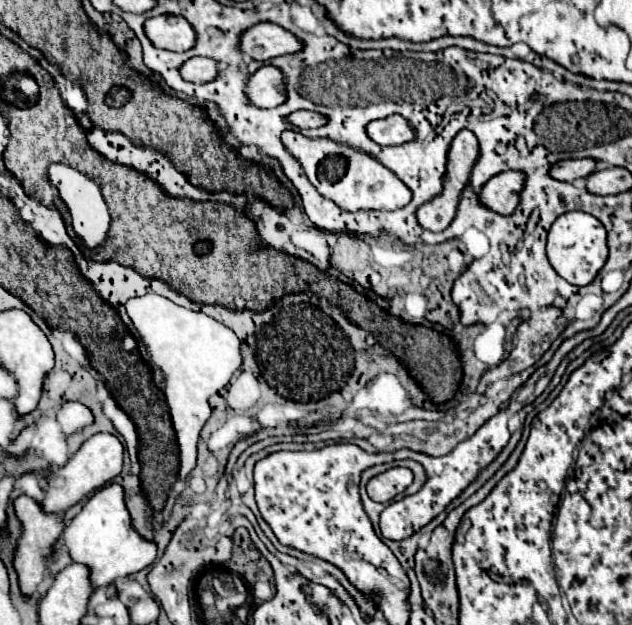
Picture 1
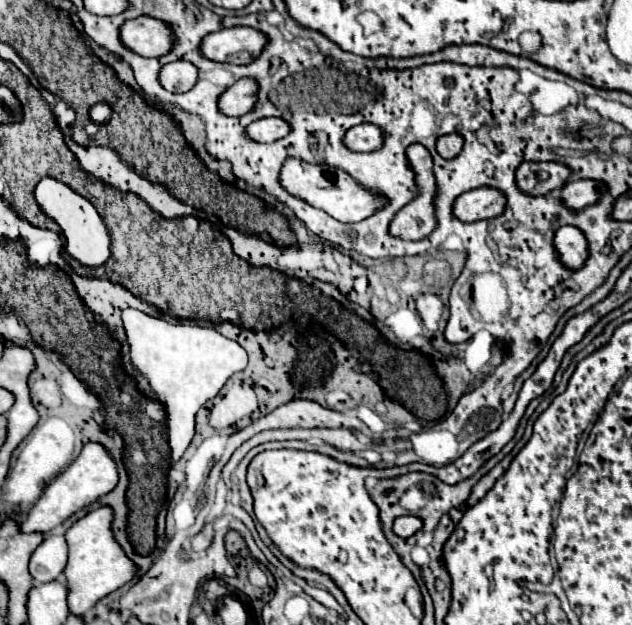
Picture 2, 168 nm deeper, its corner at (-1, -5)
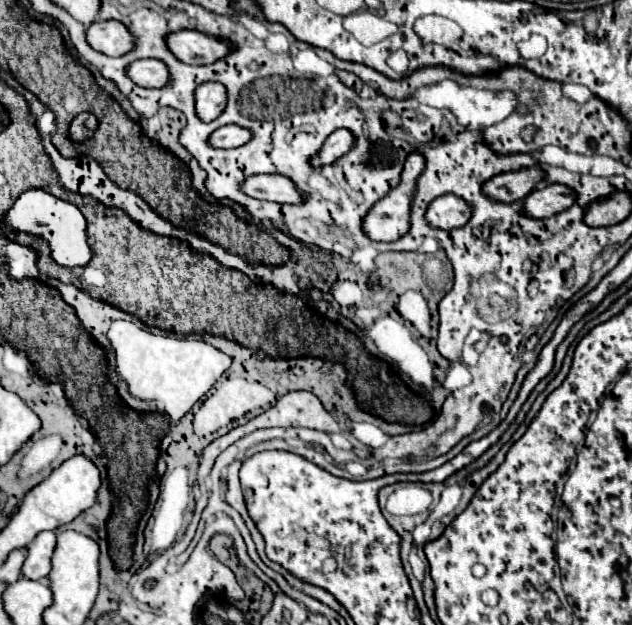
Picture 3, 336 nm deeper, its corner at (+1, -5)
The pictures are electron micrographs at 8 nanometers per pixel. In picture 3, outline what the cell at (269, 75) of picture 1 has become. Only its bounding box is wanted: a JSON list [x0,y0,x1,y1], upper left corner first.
[196,83,228,121]

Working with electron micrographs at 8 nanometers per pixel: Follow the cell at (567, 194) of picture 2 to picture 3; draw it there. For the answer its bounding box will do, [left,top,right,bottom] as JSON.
[522,183,576,219]

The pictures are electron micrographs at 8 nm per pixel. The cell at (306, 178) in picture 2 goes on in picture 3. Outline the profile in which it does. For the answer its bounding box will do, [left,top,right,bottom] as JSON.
[244,175,306,203]

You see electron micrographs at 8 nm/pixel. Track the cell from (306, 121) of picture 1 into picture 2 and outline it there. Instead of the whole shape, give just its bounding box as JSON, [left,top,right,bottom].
[246,117,290,143]

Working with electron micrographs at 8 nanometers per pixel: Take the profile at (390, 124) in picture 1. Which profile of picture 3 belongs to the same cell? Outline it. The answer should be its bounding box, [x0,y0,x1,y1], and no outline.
[312,129,356,167]

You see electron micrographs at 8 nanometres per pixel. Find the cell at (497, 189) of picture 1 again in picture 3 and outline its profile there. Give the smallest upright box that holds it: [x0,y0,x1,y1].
[428,195,472,229]

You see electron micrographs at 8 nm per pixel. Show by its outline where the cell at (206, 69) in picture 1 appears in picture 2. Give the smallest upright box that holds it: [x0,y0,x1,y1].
[158,61,198,93]

